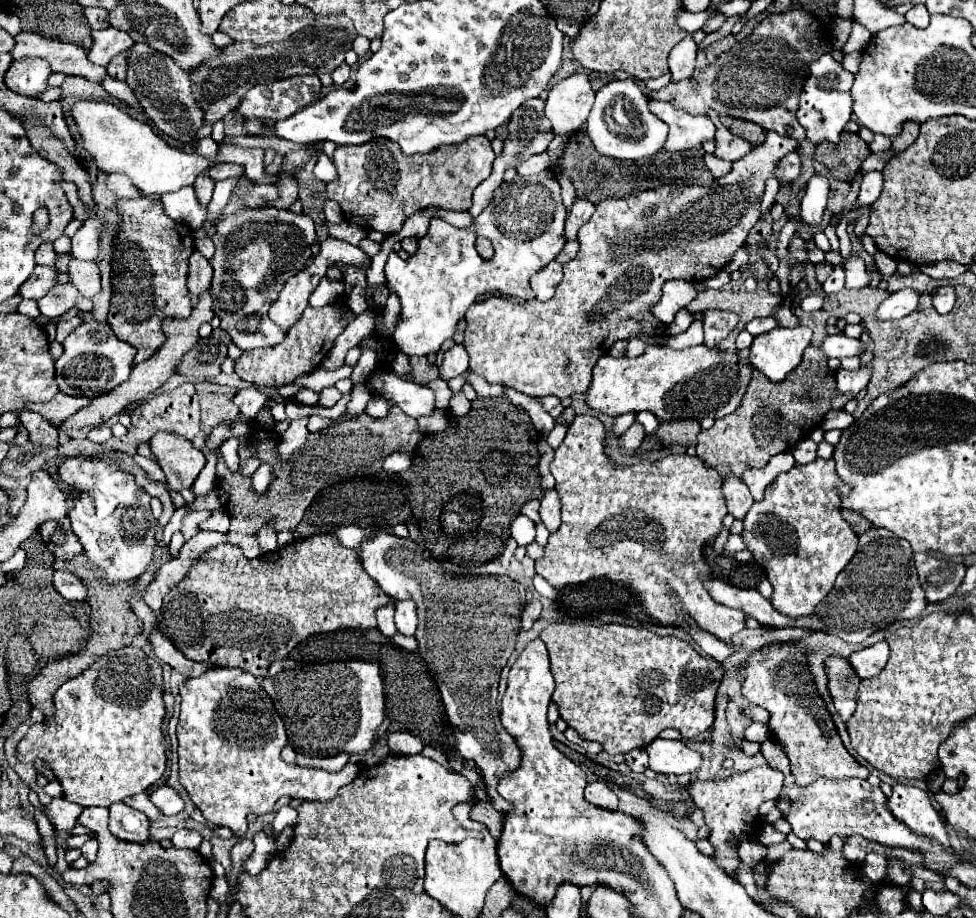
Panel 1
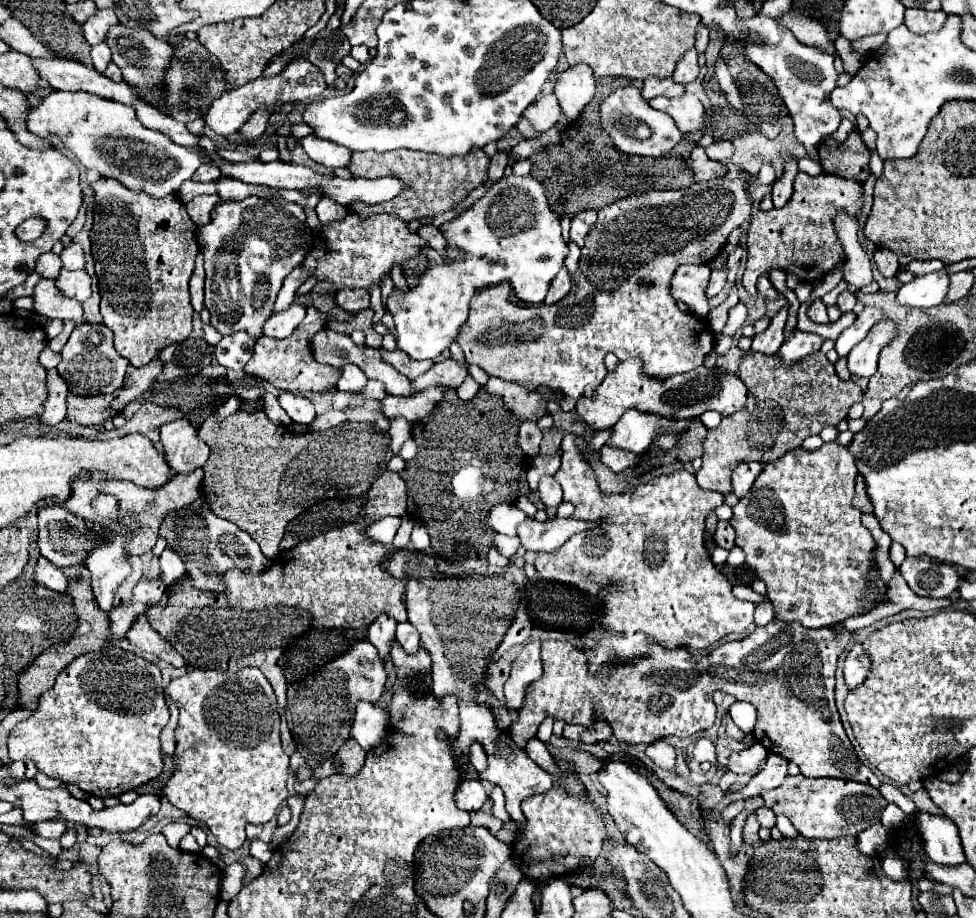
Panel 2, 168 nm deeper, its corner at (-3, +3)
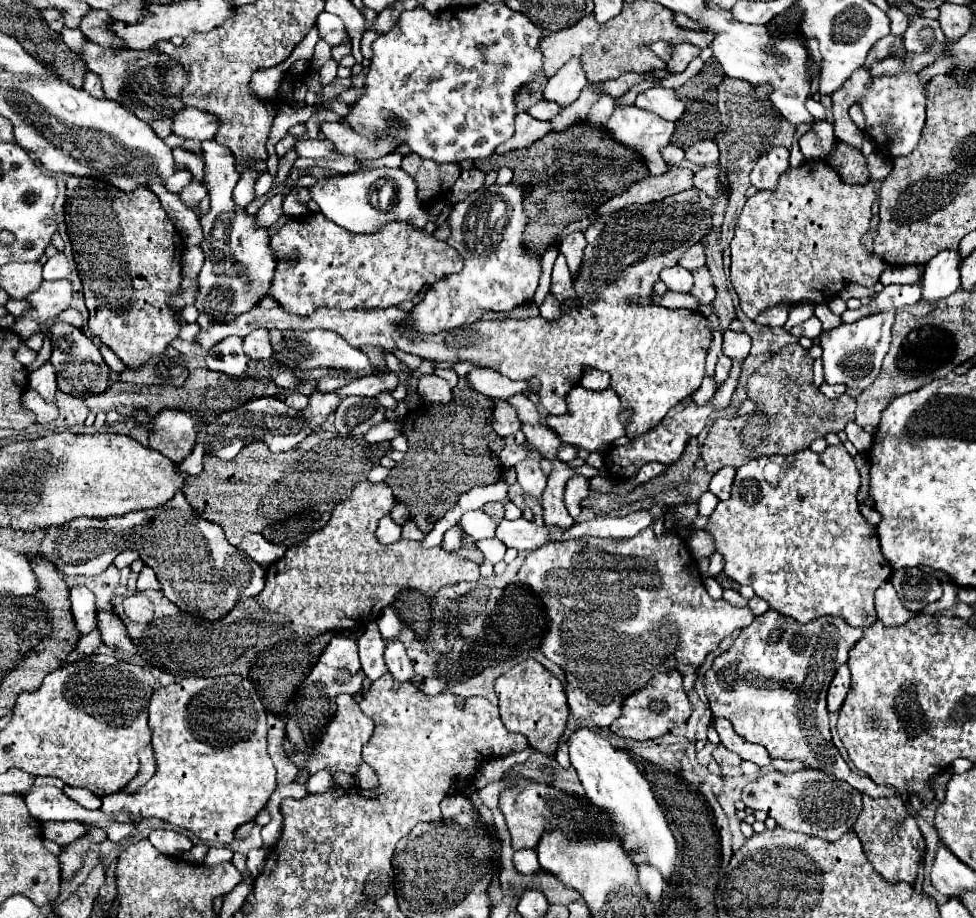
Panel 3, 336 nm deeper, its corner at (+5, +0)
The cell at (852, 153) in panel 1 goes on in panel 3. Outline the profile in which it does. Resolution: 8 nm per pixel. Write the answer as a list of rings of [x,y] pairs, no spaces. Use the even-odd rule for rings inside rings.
[[[836,143],[826,161],[830,167],[836,169],[836,173],[844,179],[844,183],[864,185],[870,181],[866,157],[860,153],[860,149],[848,147],[844,143]]]

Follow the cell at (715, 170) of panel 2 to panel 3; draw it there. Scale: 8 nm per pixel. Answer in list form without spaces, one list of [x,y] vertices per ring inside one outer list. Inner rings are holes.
[[[678,169],[678,171],[668,171],[666,175],[660,175],[660,177],[640,179],[622,195],[616,195],[614,199],[610,199],[610,203],[604,203],[604,207],[598,207],[598,215],[626,209],[628,205],[634,205],[634,203],[644,205],[650,201],[660,201],[668,195],[674,195],[682,189],[692,187],[692,177],[694,173],[690,169]]]

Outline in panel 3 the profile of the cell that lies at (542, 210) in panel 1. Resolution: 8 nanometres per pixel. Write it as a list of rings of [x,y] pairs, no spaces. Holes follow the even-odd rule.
[[[494,183],[470,193],[464,201],[454,205],[448,223],[452,227],[448,245],[462,255],[464,269],[436,281],[412,309],[410,329],[414,333],[454,329],[478,321],[486,311],[512,311],[522,303],[532,303],[540,279],[540,255],[526,255],[522,247],[522,233],[528,217],[522,207],[522,189],[518,185]]]

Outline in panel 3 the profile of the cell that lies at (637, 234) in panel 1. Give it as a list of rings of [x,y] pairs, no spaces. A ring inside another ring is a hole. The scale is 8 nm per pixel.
[[[690,187],[686,191],[680,191],[676,195],[670,195],[662,201],[654,201],[648,205],[630,205],[628,209],[620,209],[614,215],[600,215],[598,223],[592,225],[586,231],[586,253],[584,263],[574,277],[574,289],[578,299],[570,305],[562,305],[562,317],[554,323],[548,323],[544,317],[530,317],[530,319],[504,319],[504,321],[476,321],[466,327],[440,331],[436,335],[410,335],[410,331],[402,331],[402,327],[410,325],[410,315],[398,307],[388,309],[318,309],[310,317],[298,317],[292,313],[286,313],[282,307],[274,309],[260,309],[254,307],[238,317],[234,317],[230,323],[214,323],[214,327],[208,327],[206,331],[198,331],[194,343],[210,349],[216,343],[220,343],[226,337],[246,337],[254,329],[328,329],[344,337],[352,347],[364,347],[374,345],[382,347],[386,351],[400,349],[410,355],[418,355],[422,359],[432,359],[440,365],[448,363],[454,365],[456,361],[472,361],[478,367],[490,367],[510,379],[532,379],[536,377],[540,381],[540,391],[544,393],[544,409],[550,415],[562,415],[566,411],[564,397],[572,387],[578,385],[584,367],[594,367],[600,371],[610,373],[610,387],[620,395],[622,409],[630,409],[632,415],[626,421],[626,437],[636,439],[638,435],[644,435],[654,425],[658,425],[664,415],[684,397],[692,395],[702,379],[704,379],[704,361],[708,347],[712,343],[712,329],[708,325],[708,319],[690,309],[666,309],[660,305],[650,305],[648,299],[652,295],[652,287],[658,281],[658,273],[664,267],[674,267],[678,263],[678,257],[690,249],[694,243],[698,243],[710,227],[712,217],[712,203],[710,197]],[[628,299],[640,299],[638,305],[630,305]]]

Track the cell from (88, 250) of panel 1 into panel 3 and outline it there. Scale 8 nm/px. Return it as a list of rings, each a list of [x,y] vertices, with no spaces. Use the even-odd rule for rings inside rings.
[[[56,253],[54,257],[50,257],[44,267],[42,267],[42,275],[44,279],[66,279],[70,275],[70,267],[68,267],[68,259],[64,253]]]

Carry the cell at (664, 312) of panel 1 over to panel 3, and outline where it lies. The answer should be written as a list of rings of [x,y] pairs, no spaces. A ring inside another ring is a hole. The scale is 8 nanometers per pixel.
[[[680,265],[670,267],[670,269],[662,269],[660,271],[660,279],[666,283],[666,287],[670,291],[678,291],[678,293],[688,293],[692,289],[692,273]]]

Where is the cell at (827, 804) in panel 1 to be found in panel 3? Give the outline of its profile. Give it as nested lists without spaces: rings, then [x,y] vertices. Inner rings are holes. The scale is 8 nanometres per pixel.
[[[814,769],[796,773],[770,771],[766,775],[760,775],[756,781],[744,787],[742,801],[754,811],[766,811],[768,817],[776,819],[782,829],[806,833],[826,841],[840,839],[844,833],[848,833],[862,811],[860,793],[854,787],[850,787],[846,781],[834,779],[834,775],[826,775],[826,771]]]

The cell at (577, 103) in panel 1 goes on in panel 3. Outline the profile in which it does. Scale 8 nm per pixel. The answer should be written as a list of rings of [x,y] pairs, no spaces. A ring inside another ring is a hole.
[[[578,57],[570,59],[556,75],[548,79],[544,85],[542,97],[546,101],[554,101],[558,105],[570,105],[578,99],[580,91],[586,87],[586,73],[582,69],[582,61]]]

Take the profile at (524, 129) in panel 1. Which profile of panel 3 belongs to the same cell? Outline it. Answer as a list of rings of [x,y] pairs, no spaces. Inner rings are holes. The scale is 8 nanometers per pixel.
[[[538,101],[536,105],[532,105],[528,109],[528,113],[534,117],[534,119],[540,119],[540,121],[550,121],[552,117],[556,117],[560,113],[560,105],[558,103],[552,103],[552,101]]]

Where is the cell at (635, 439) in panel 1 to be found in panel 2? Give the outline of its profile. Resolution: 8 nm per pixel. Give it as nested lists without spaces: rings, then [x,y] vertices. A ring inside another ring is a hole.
[[[602,446],[600,448],[600,458],[614,472],[622,472],[630,464],[636,462],[636,454],[632,454],[628,450],[622,450],[622,448],[612,448],[612,446]]]

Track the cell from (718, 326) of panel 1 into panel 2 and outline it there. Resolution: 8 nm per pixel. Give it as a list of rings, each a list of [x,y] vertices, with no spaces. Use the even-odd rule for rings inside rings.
[[[738,302],[738,304],[728,312],[728,322],[726,322],[724,330],[718,332],[718,334],[714,334],[716,340],[722,338],[722,336],[732,336],[732,334],[736,334],[736,332],[742,328],[742,324],[746,322],[746,312],[748,312],[746,306],[744,306],[742,302]]]

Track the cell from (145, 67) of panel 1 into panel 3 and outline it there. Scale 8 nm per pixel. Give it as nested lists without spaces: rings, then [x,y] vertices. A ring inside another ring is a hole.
[[[92,9],[90,13],[86,13],[82,17],[82,23],[78,25],[78,29],[94,43],[98,43],[100,47],[108,47],[108,49],[122,49],[122,41],[114,39],[114,35],[110,35],[108,29],[108,21],[110,15],[106,11],[96,11]]]

